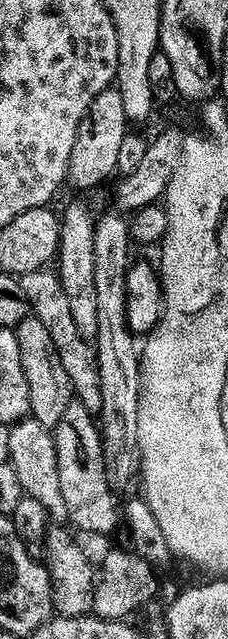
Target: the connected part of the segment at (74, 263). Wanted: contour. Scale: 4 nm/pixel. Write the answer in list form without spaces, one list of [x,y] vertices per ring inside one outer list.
[[[76,200],[67,206],[65,212],[62,212],[61,225],[58,278],[66,290],[75,325],[80,333],[92,338],[99,330],[95,288],[95,240],[98,227],[89,204],[84,200]]]

